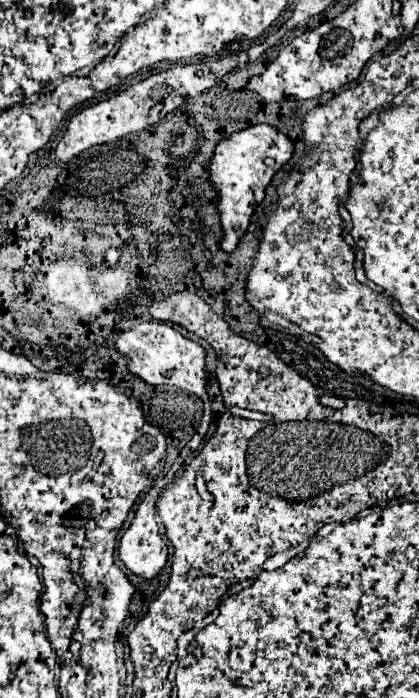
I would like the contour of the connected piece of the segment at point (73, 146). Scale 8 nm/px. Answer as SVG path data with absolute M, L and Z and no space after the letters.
M184 64L184 66L176 66L163 72L154 73L150 78L142 80L140 84L128 88L126 92L120 92L104 102L98 102L96 106L90 106L82 112L78 112L76 116L70 118L70 124L62 136L62 140L56 146L56 158L60 162L68 162L72 158L76 158L80 152L88 150L90 146L98 146L98 144L106 144L106 142L114 142L130 132L138 132L148 128L150 124L158 122L162 116L172 112L178 107L176 100L166 100L164 96L170 95L173 91L178 100L188 100L190 97L196 97L205 90L210 89L216 83L213 74L206 76L197 76L195 67L192 64Z

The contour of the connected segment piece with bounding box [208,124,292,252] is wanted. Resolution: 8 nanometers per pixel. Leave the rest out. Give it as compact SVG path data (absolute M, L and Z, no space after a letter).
M256 124L244 128L218 142L214 156L210 158L208 182L216 192L216 208L222 224L220 248L224 252L232 252L236 248L238 240L242 238L242 234L250 224L254 206L262 202L266 186L270 184L272 176L280 170L282 164L290 160L290 156L292 156L292 142L288 140L288 136L284 136L274 126L268 124Z

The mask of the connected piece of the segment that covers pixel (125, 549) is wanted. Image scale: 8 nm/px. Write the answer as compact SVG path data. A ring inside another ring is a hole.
M158 494L144 496L144 500L140 502L140 506L136 510L136 516L134 516L130 528L124 532L124 536L120 538L120 546L118 546L118 556L124 562L124 566L144 580L154 580L160 574L160 570L164 568L166 556L168 556L166 544L160 536L160 528L156 524L156 512L154 512L156 498L158 498Z

